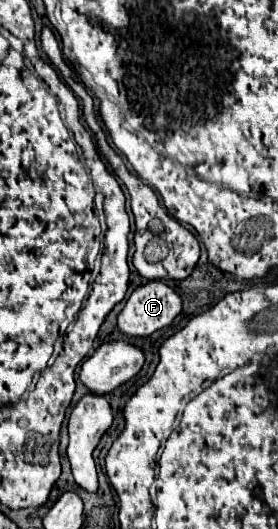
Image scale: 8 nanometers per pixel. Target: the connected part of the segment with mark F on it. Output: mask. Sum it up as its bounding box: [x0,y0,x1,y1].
[117,280,181,336]

